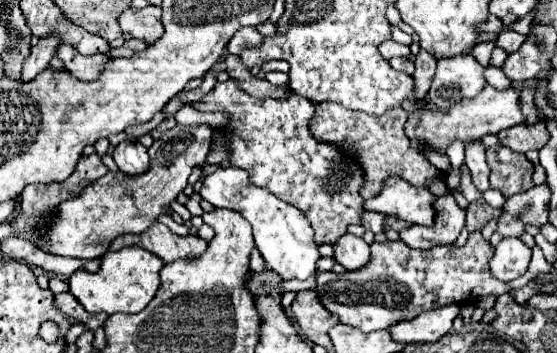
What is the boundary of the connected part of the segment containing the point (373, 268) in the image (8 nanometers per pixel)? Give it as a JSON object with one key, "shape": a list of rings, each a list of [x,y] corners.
{"shape":[[[470,232],[464,246],[436,246],[432,250],[414,250],[404,242],[372,244],[372,258],[366,266],[334,274],[318,274],[318,296],[322,304],[340,318],[342,324],[358,326],[364,332],[390,328],[396,322],[412,320],[426,310],[434,310],[446,304],[472,304],[486,294],[504,294],[512,288],[496,278],[488,270],[492,258],[492,244],[484,240],[482,232]]]}

